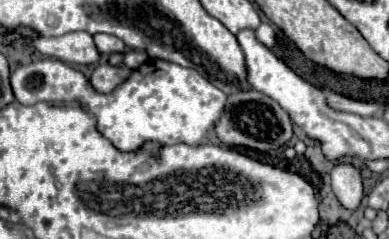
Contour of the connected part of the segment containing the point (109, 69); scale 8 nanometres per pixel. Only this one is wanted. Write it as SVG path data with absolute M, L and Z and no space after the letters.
M102 62L94 72L92 72L92 84L96 84L96 88L100 88L100 92L108 92L108 88L112 88L112 84L120 84L120 80L124 80L124 76L128 76L130 68L126 66L110 66L106 62Z

